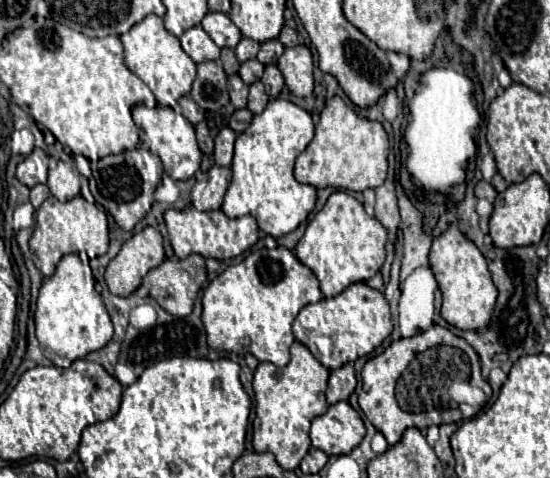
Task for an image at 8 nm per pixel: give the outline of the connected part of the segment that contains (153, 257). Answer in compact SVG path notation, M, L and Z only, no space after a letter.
M146 226L126 240L116 258L106 268L106 284L116 296L130 296L142 284L142 278L164 262L162 234Z

